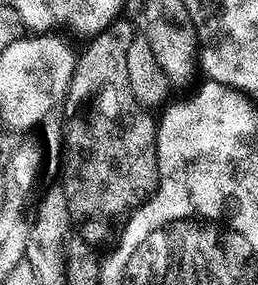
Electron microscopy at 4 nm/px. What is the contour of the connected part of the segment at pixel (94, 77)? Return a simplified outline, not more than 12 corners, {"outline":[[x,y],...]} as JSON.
{"outline":[[133,27],[86,40],[65,89],[61,186],[95,241],[158,185]]}

